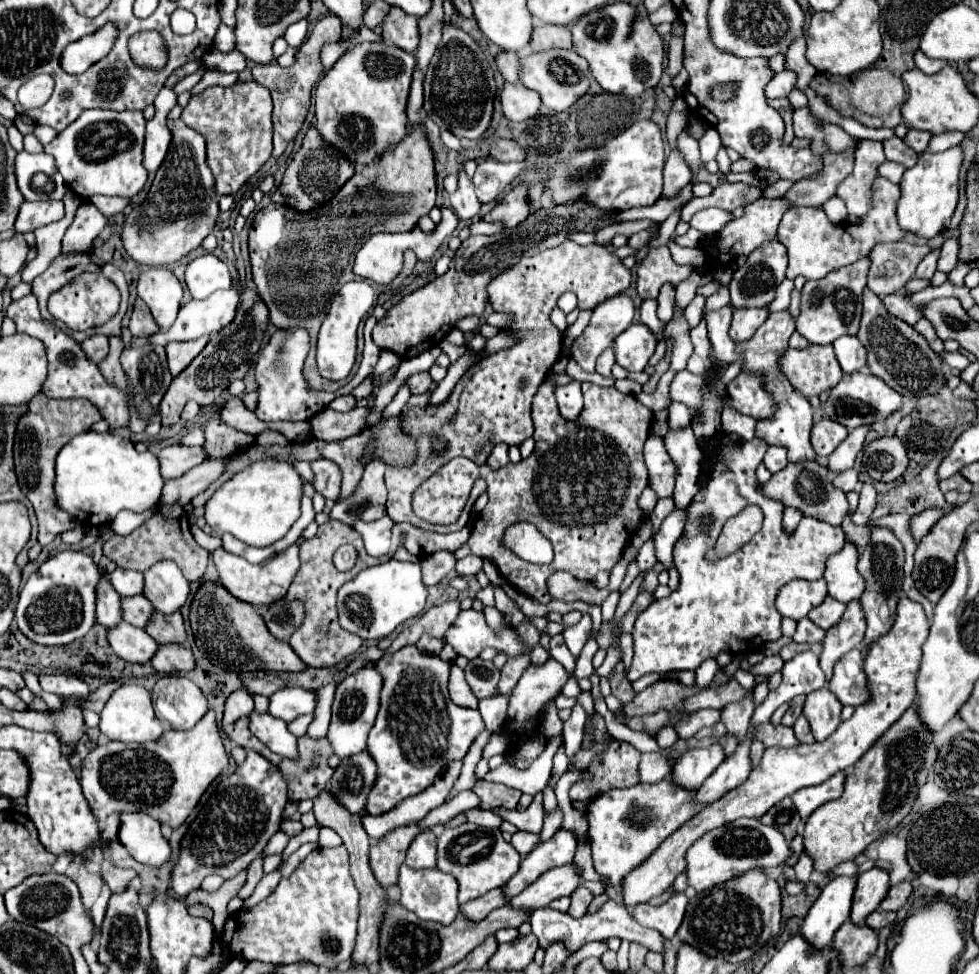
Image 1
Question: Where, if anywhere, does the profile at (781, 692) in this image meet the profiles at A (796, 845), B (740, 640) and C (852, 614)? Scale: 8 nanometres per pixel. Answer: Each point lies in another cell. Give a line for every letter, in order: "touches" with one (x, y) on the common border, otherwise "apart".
A: apart
B: apart
C: touches (822, 669)

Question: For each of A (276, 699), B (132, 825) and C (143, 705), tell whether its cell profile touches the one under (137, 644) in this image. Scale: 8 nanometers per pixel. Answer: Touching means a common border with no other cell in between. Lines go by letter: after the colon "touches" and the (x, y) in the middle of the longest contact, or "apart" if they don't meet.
A: apart
B: apart
C: apart

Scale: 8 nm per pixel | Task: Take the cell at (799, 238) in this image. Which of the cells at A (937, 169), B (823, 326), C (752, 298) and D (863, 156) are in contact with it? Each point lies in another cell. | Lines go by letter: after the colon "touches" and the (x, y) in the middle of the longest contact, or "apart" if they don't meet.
A: touches (896, 215)
B: touches (837, 268)
C: touches (786, 252)
D: touches (872, 197)

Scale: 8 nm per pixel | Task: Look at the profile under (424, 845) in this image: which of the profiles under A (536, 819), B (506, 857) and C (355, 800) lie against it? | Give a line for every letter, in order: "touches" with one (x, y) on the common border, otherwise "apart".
A: apart
B: touches (436, 850)
C: apart

